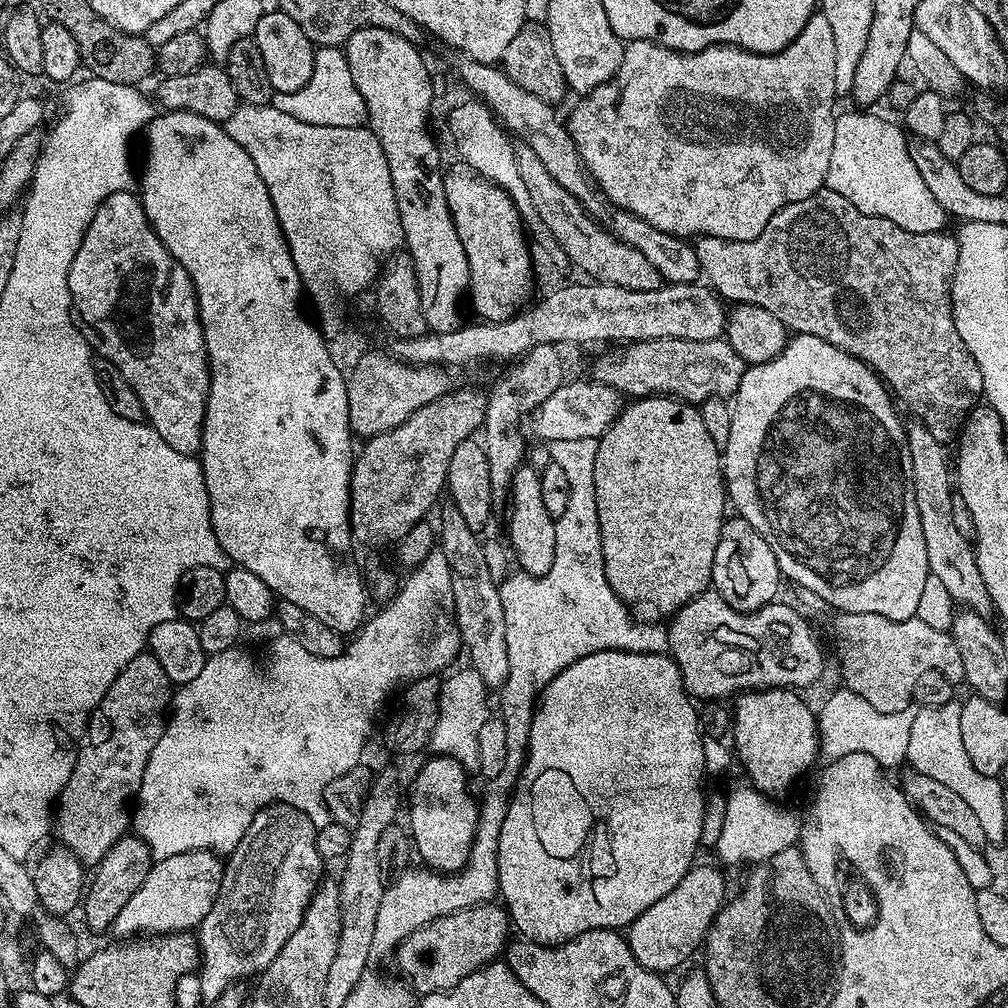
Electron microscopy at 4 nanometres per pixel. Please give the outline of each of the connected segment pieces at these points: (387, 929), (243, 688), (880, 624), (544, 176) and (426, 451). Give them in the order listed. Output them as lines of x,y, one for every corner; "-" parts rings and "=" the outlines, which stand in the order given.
566,438
565,440
551,441
552,463
562,466
563,472
566,474
568,484
570,486
570,503
566,505
566,510
561,516
555,517
556,533
554,534
554,566
550,566
550,570
541,576
531,576
529,572
521,572
519,570
513,571
513,576
508,576
499,581
499,589
502,600
502,608
505,610
506,620
506,645
507,657
510,658
510,670
506,677
506,682
498,690
500,696
500,708
498,708
498,715
504,719
506,726
506,766
502,766
502,771
497,776
491,777
487,781
488,784
484,788
484,797
481,795
478,800
478,807
480,813
478,814
478,826
476,827
476,839
472,842
472,849
468,855
468,862
458,872
445,874
437,872
427,866
409,866
401,876
394,881
393,884
385,887
382,894
382,906
378,906
378,922
374,926
374,942
372,943
372,955
379,958
379,956
391,957
399,944
406,939
414,930
418,930
424,924
428,924
431,920
437,920
439,916
443,916
446,912
454,912
461,905
468,906
473,904
483,904
491,901
493,897
500,891
500,883
498,882
498,834
502,834
502,822
506,822
506,810
508,804
512,800
512,791
516,788
516,783
520,777
520,772
524,768
524,761
528,758
528,735
530,734
530,726
532,725
532,714
536,710
537,703
540,699
540,693
543,692
545,686
551,682
562,670
566,670
566,666
570,666
574,662
578,662
578,658
586,658
586,654
598,654
602,650
618,650
619,652
649,652
650,654
658,654
659,652
667,653
668,647
668,629
662,623
660,624
639,624
638,621
632,620
629,605
621,600
618,594
614,594
614,590
610,586
610,582
606,578
606,570
604,569
604,559
602,558
602,534
598,526
598,502
596,501
596,491
594,490
594,458
598,454
599,440
594,438
=
435,548
416,568
407,573
408,578
395,591
395,594
387,601
388,606
380,613
373,616
351,637
352,645
345,647
341,655
334,658
322,658
318,654
310,654
299,642
294,642
292,636
283,634
268,648
268,672
256,672
256,668
244,656
233,655
223,652
214,657
216,672
206,670
194,678
194,682
186,682
178,692
178,702
173,703
168,717
166,735
156,748
156,753
150,758
148,772
144,775
144,787
142,799
134,808
134,832
144,840
146,846
152,852
153,861
162,858
174,858
178,854
186,854
190,850
203,852
215,852
217,854
230,854
242,842
242,834
250,826
254,814
258,814
265,804
289,804
298,810
302,810
310,818
314,827
321,828
329,824
328,811
324,805
324,791
338,774
346,774
346,771
357,767
361,763
361,756
368,738
371,718
383,704
392,688
402,679
403,682
411,682
418,677
431,676
439,673
454,658
456,650
460,648
455,635
444,632
436,632
426,644
424,634
430,633
434,628
434,620
438,614
438,601
450,594
451,574
446,556
441,549
=
836,612
832,620
832,636
836,639
836,656
840,659
840,676
843,687
860,694
870,702
875,710
892,712
900,711
907,704
913,703
912,691
914,682
927,672
941,672
953,682
964,680
962,657
955,646
951,632
934,630
926,622
903,620
894,622
882,618
882,614
854,614
853,612
=
525,146
517,147
516,158
518,170
526,182
526,191
530,194
530,202
534,202
534,207
542,217
542,222
546,222
550,234
558,238
558,246
566,250
573,265
577,269
581,268
588,275
585,277
596,282
622,286
626,290
658,290
661,288
660,274
646,260
646,255
609,232
595,216
588,212
582,201
554,180
553,175
546,170
538,155
534,154
534,150
=
453,387
442,398
426,402
422,410
414,410
406,422
363,441
364,449
352,461
350,478
350,506
348,522
352,525
352,539
360,544
388,544
398,542
415,524
421,523
428,511
437,507
448,477
450,454
454,454
458,442
475,437
484,427
484,415
488,405
487,395
476,388

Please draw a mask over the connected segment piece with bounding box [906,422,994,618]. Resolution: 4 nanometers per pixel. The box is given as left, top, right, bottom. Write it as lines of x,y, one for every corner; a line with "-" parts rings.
909,423
906,428
908,449
910,450
910,466
912,467
912,485
914,486
914,502
918,506
918,522
922,522
922,539
926,542
926,558
931,575
938,577
946,590
950,590
950,598
961,609
968,609
984,617
991,617
994,609
992,599
986,590
986,582
982,582
982,574
978,570
975,547
966,538
962,538
954,524
951,500
954,495
954,476
950,471
950,456
944,453
945,445
924,424

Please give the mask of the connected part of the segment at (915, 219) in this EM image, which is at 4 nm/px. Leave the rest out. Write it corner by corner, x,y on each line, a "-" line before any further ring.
837,115
826,187
842,194
862,214
886,218
907,232
945,231
950,215
930,194
909,152
909,141
904,140
905,131
896,124
880,116

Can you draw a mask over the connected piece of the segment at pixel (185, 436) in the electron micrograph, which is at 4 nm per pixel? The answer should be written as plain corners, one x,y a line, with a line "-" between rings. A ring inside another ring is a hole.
135,191
110,194
98,206
68,275
72,310
77,328
96,356
114,362
142,402
147,423
178,454
195,457
204,444
202,430
210,390
208,351
204,327
190,274
174,259
152,228

